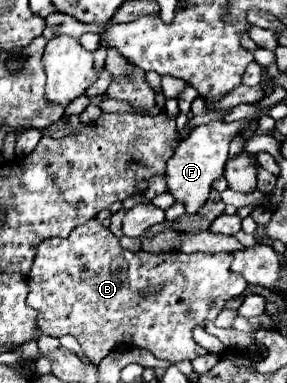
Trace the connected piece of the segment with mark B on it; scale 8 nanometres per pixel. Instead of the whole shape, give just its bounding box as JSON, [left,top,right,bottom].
[27,220,247,364]

